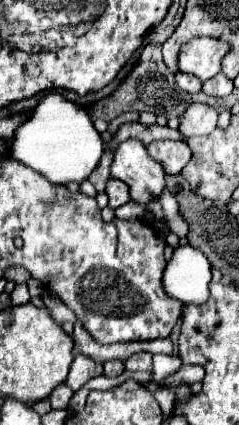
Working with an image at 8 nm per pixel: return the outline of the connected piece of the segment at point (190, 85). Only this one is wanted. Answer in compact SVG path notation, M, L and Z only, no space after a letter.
M179 72L177 76L175 76L175 82L177 82L177 86L183 90L183 92L189 92L189 94L197 94L197 92L201 92L201 80L197 78L197 76L189 76L189 74L183 74L183 72Z

